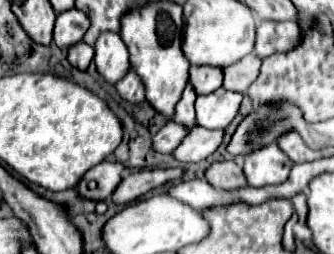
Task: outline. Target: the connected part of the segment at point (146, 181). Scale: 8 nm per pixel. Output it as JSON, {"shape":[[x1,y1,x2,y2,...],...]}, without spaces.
{"shape":[[156,168,156,170,142,170,142,172,126,174,122,182,118,184,118,190,114,190,112,200,118,204,128,204,166,182,182,178,184,172,186,172,184,168,166,168,166,170]]}

